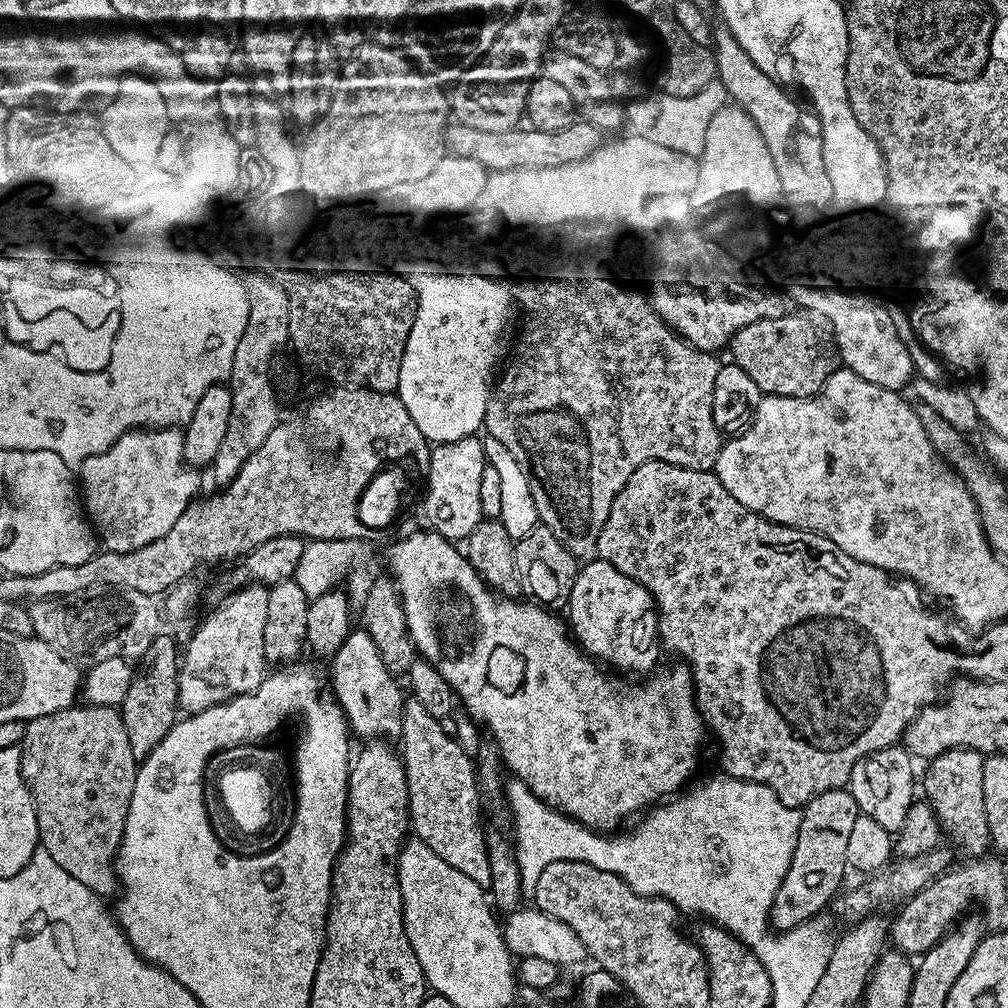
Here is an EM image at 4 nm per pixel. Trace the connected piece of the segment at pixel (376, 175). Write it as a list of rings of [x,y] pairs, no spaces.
[[[362,42],[361,44],[359,44],[359,46],[355,48],[355,50],[351,52],[347,59],[345,59],[348,61],[346,61],[344,64],[344,74],[342,70],[342,75],[339,77],[338,87],[335,89],[335,95],[332,97],[332,101],[330,102],[330,108],[326,110],[324,115],[321,115],[319,119],[317,119],[315,124],[311,125],[311,127],[307,129],[308,137],[306,137],[305,140],[302,140],[302,143],[300,144],[300,153],[302,154],[302,186],[300,187],[301,193],[303,193],[305,197],[307,197],[308,195],[310,199],[317,200],[317,202],[320,203],[321,206],[324,208],[330,207],[331,204],[344,204],[347,202],[347,200],[356,200],[352,202],[360,202],[363,201],[365,198],[372,198],[379,193],[385,192],[386,190],[390,190],[394,186],[402,186],[406,182],[418,182],[418,179],[426,178],[427,175],[429,175],[431,171],[433,171],[435,167],[438,166],[438,163],[441,162],[442,158],[446,154],[446,145],[444,140],[445,130],[447,128],[448,121],[450,118],[449,97],[447,96],[446,92],[443,93],[440,90],[441,85],[433,77],[425,75],[425,73],[421,72],[419,68],[409,64],[408,57],[404,55],[403,51],[397,50],[395,47],[393,48],[394,49],[387,48],[387,46],[384,44],[368,44],[368,42]]]

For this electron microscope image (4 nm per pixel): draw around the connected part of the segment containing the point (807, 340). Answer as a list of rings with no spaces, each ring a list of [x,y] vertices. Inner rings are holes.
[[[798,314],[793,316],[768,316],[758,322],[750,322],[750,326],[742,326],[734,334],[730,345],[731,363],[738,365],[746,374],[750,374],[754,386],[758,386],[761,394],[770,396],[793,396],[802,398],[803,396],[815,396],[823,388],[826,378],[836,371],[838,367],[837,357],[834,355],[834,348],[825,337],[814,330],[814,326],[808,321],[807,315]]]

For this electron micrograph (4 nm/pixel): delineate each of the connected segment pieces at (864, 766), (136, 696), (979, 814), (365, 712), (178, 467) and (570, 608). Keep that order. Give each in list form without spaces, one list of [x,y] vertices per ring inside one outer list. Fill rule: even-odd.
[[[893,746],[871,752],[869,756],[863,756],[854,766],[846,785],[854,802],[858,802],[861,813],[874,818],[874,822],[878,822],[878,826],[882,826],[893,834],[899,832],[902,818],[906,814],[906,810],[910,810],[914,799],[912,763],[914,763],[913,757],[903,746]]]
[[[167,634],[156,636],[150,650],[146,650],[146,654],[140,657],[138,674],[133,675],[124,703],[119,705],[120,717],[124,719],[126,726],[126,738],[130,738],[130,750],[134,750],[136,757],[149,756],[154,746],[158,746],[158,742],[166,738],[166,734],[176,723],[180,708],[179,676],[178,644],[176,648],[175,642]]]
[[[951,748],[942,754],[932,757],[927,761],[924,772],[924,792],[923,799],[934,810],[938,818],[943,835],[952,839],[952,844],[956,848],[961,848],[965,852],[965,857],[979,858],[985,855],[989,847],[988,823],[986,822],[986,801],[982,799],[982,766],[984,765],[985,753],[975,752],[973,748]]]
[[[363,630],[349,632],[346,642],[332,657],[332,692],[344,712],[348,727],[363,738],[396,738],[402,730],[402,710],[406,692],[396,685],[397,677],[382,662],[374,638]],[[392,736],[392,737],[388,737]]]
[[[179,427],[175,428],[138,428],[118,438],[110,450],[86,458],[78,466],[78,491],[82,497],[82,507],[86,519],[92,525],[93,533],[99,543],[110,552],[129,552],[142,546],[150,546],[186,510],[186,506],[197,499],[202,492],[202,476],[195,468],[188,467],[182,454],[184,434]]]
[[[592,558],[585,564],[588,565],[576,573],[574,590],[570,590],[566,605],[566,623],[576,643],[601,665],[617,668],[612,669],[617,673],[651,673],[662,653],[658,643],[658,613],[652,595],[646,586],[622,574],[622,570],[614,570],[610,562]]]

